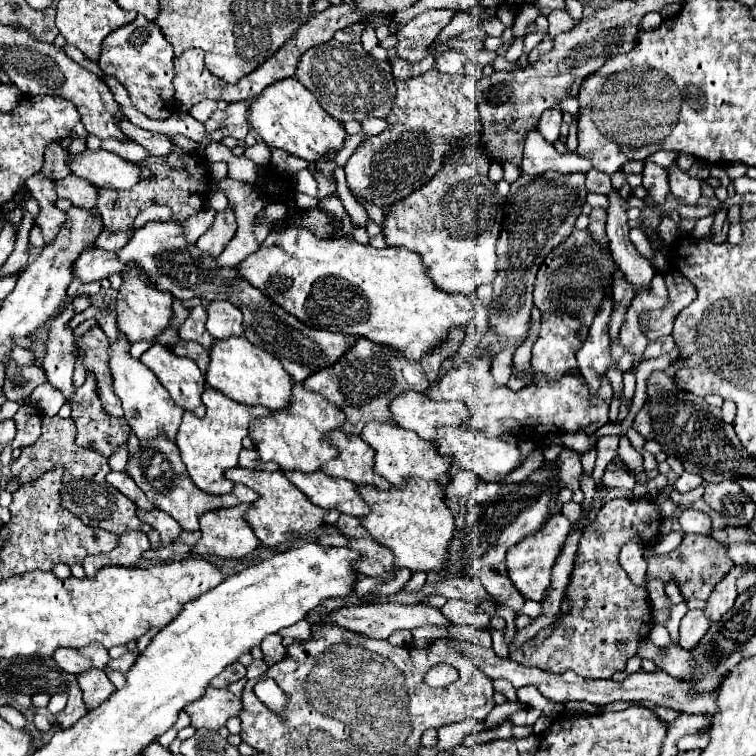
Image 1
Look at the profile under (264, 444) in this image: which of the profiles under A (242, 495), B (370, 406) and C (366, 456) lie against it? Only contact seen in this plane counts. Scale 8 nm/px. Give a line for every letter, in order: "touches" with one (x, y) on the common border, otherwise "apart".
A: apart
B: touches (327, 401)
C: touches (331, 445)

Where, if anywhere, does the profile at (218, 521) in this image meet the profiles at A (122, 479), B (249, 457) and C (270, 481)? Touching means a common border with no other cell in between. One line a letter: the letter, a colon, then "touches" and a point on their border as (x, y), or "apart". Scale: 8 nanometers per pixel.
A: apart
B: apart
C: touches (251, 526)

